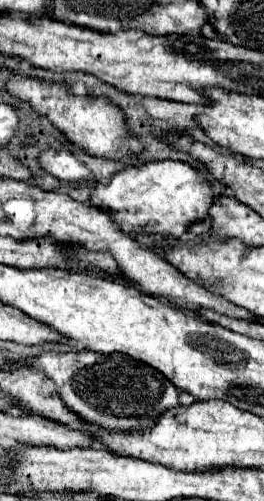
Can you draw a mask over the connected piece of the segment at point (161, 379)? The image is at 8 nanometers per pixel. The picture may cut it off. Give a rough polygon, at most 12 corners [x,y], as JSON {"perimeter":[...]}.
{"perimeter":[[44,353],[88,423],[146,431],[178,405],[160,371],[124,353]]}

